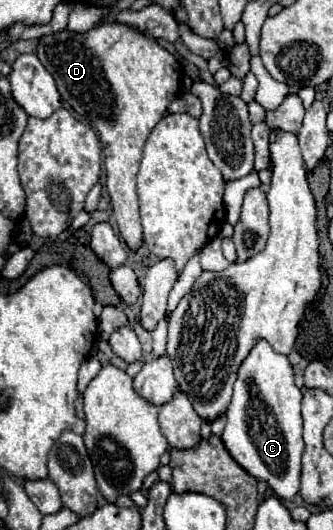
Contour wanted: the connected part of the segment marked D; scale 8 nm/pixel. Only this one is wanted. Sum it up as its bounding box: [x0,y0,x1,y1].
[37,22,181,250]

